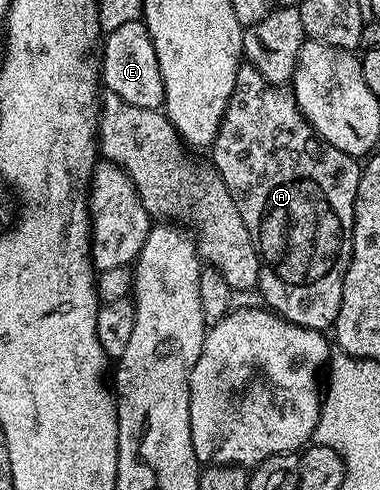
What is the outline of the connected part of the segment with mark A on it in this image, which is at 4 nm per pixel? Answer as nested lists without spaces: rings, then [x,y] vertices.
[[[248,64],[237,69],[235,88],[211,153],[211,164],[223,184],[227,184],[227,192],[231,192],[235,208],[239,208],[239,216],[243,216],[243,224],[247,224],[247,232],[251,232],[261,256],[259,291],[265,297],[264,305],[288,322],[328,331],[339,316],[343,276],[353,251],[353,205],[362,163],[317,135],[288,85],[276,86],[263,80],[256,68]]]

